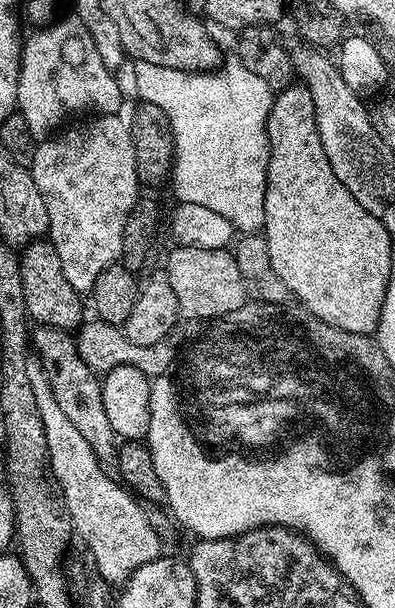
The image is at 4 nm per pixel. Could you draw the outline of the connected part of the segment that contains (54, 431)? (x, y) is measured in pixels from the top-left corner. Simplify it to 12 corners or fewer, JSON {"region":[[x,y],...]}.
{"region":[[31,376],[49,472],[96,576],[162,552],[142,502]]}

